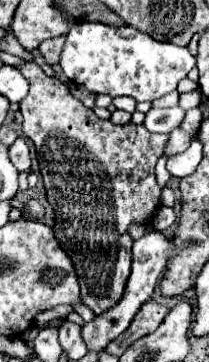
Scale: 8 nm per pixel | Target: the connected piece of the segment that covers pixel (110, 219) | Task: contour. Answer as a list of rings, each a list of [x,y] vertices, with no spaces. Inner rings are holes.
[[[24,62],[16,66],[22,76],[30,82],[28,96],[20,102],[20,112],[24,116],[24,134],[36,144],[40,172],[44,178],[48,200],[56,214],[56,238],[60,240],[64,252],[72,258],[78,282],[82,288],[82,302],[98,316],[116,306],[126,288],[132,264],[132,238],[128,236],[130,222],[150,222],[152,214],[160,204],[160,186],[154,176],[154,166],[164,154],[168,144],[168,134],[152,134],[144,124],[116,126],[110,120],[98,118],[80,100],[76,100],[68,86],[56,78],[48,78],[36,62]]]

